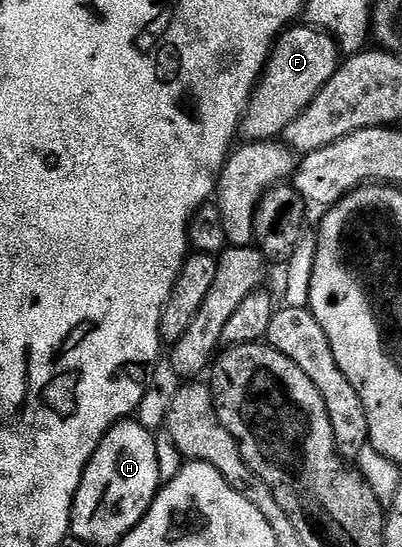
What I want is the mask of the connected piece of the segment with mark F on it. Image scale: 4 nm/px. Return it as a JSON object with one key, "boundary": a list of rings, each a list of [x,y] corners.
{"boundary":[[[307,24],[289,25],[284,33],[277,37],[272,54],[268,57],[267,64],[264,65],[264,74],[259,80],[256,91],[252,93],[248,113],[244,115],[244,121],[240,124],[239,137],[244,142],[271,142],[279,139],[286,132],[286,128],[290,128],[290,124],[294,124],[294,120],[298,120],[298,116],[306,112],[314,96],[318,96],[318,92],[326,88],[330,76],[334,76],[334,72],[339,70],[341,65],[340,46],[331,34]]]}

